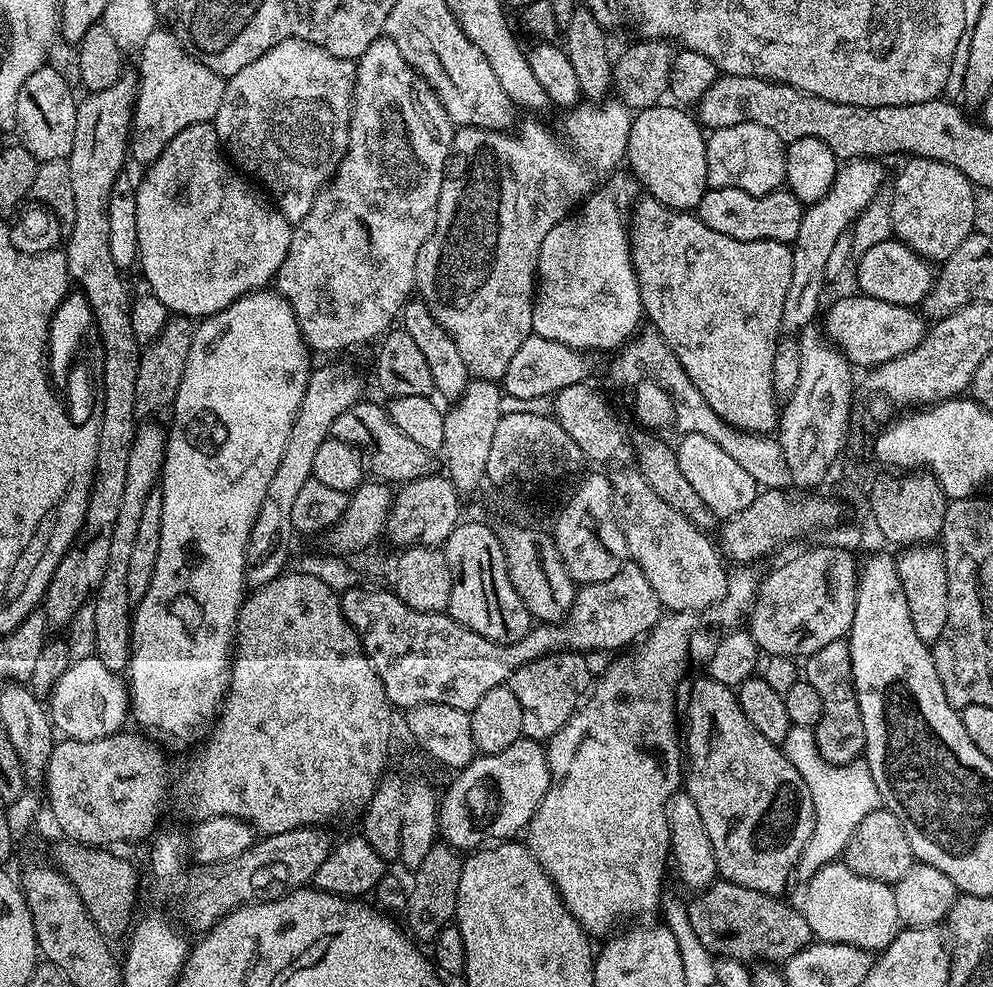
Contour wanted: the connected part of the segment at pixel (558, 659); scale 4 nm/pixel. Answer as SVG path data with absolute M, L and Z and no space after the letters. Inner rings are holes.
M552 652L514 673L510 687L518 706L522 706L522 730L527 739L551 741L581 707L594 684L594 675L584 660L587 659L579 652Z

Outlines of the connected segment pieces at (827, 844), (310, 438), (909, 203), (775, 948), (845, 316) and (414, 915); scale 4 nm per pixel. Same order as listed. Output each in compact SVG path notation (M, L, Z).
M792 728L790 734L786 734L782 751L794 770L802 774L814 802L816 829L814 834L810 834L810 842L806 842L806 850L802 850L794 873L797 881L800 879L800 882L806 882L819 868L843 857L862 818L881 807L880 795L863 759L854 760L851 764L832 764L829 760L824 760L816 745L816 733L811 728Z
M324 364L313 367L308 375L306 394L302 394L302 406L298 406L298 414L294 418L294 426L290 426L290 438L286 438L286 450L282 450L282 462L278 462L278 470L274 470L274 478L270 478L270 486L266 486L266 499L262 502L262 510L258 510L258 518L254 518L252 533L248 539L248 563L246 565L246 584L255 590L274 582L274 578L284 575L289 567L288 555L292 552L292 514L294 502L306 482L312 479L314 454L318 454L318 446L330 438L334 418L342 414L352 404L361 399L364 392L364 380L346 364Z
M921 156L909 159L909 164L896 176L896 185L891 185L893 204L893 230L895 239L910 246L920 256L929 262L943 262L966 242L966 238L977 227L976 195L977 189L962 173L954 170L946 162L927 160Z
M717 879L716 883L704 891L695 893L687 903L694 931L698 934L699 941L706 946L706 950L712 952L714 957L729 956L745 962L760 959L760 962L780 966L784 961L794 958L798 950L802 950L814 940L810 922L806 922L803 911L799 907L791 908L786 901L787 899L778 896L762 894L758 890L746 890L746 886L738 886L729 880Z
M863 294L855 295L838 297L829 308L827 305L822 316L822 328L827 339L839 348L849 364L857 369L871 370L894 358L902 358L902 354L910 354L910 350L922 342L926 320L915 307L907 308Z
M437 842L430 850L430 854L426 854L422 866L414 870L413 876L416 877L412 880L412 888L410 884L407 889L406 907L406 928L413 941L421 945L431 945L441 930L453 923L458 902L458 878L462 878L463 865L461 853L457 849L451 848L449 844Z

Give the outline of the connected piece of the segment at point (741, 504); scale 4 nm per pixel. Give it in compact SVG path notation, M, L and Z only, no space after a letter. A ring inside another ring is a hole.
M684 434L679 438L680 445L676 444L674 449L682 473L717 518L738 514L754 502L758 491L754 478L750 478L749 472L740 463L734 462L734 458L730 458L718 442L702 438L702 434Z

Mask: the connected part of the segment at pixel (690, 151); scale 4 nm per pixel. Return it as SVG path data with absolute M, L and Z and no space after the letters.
M668 102L639 109L632 118L626 164L647 195L673 210L696 210L709 189L706 174L708 141L701 125L684 112L687 111L683 107Z

